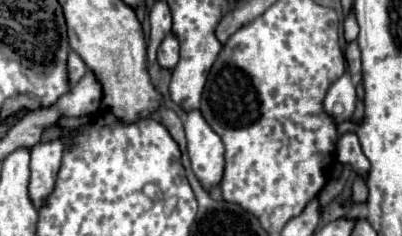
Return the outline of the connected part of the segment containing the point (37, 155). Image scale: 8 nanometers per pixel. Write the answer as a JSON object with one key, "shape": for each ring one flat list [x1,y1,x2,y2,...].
{"shape":[[53,139,47,143,37,143,31,149,31,181,29,181,29,197,35,207,41,207,47,195,51,195,55,187,55,179,61,167,63,141]]}

